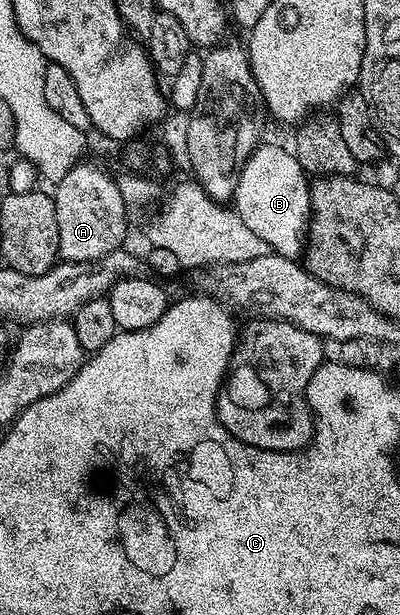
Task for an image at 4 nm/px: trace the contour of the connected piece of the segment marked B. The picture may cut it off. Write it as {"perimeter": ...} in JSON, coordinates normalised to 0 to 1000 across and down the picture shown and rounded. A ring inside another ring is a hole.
{"perimeter":[[[663,229],[618,257],[578,327],[610,364],[655,387],[685,413],[745,423],[760,410],[765,374],[775,364],[775,299],[730,244]]]}

